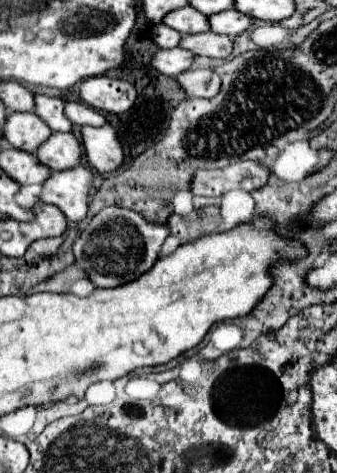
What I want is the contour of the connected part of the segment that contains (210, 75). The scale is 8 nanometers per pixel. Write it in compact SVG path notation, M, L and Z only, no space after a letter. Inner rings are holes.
M190 69L190 71L184 71L182 75L178 75L176 79L188 95L206 97L206 99L218 95L220 85L222 85L220 75L210 69Z

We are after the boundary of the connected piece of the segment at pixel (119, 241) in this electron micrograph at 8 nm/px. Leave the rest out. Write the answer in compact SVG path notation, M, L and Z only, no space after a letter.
M106 207L88 223L88 227L76 239L74 257L76 263L86 269L88 277L98 287L116 287L146 273L156 263L158 251L168 235L170 231L166 231L164 225L148 223L132 209Z

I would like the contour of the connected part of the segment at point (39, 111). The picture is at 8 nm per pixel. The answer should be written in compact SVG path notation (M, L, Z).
M36 95L36 115L40 115L52 131L72 131L72 121L64 113L66 101L60 97Z

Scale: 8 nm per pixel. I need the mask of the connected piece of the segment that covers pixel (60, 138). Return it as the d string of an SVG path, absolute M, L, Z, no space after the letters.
M52 133L38 147L38 159L52 171L66 171L82 165L82 145L74 133Z

